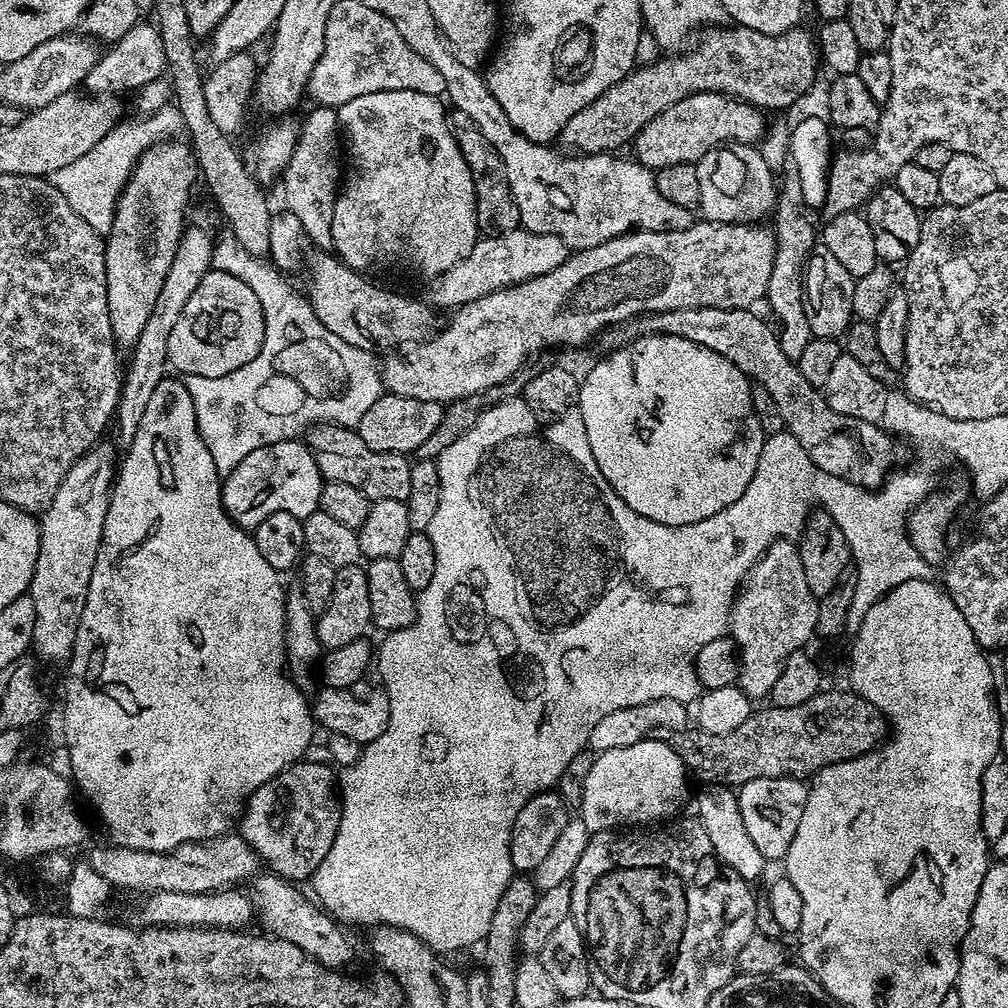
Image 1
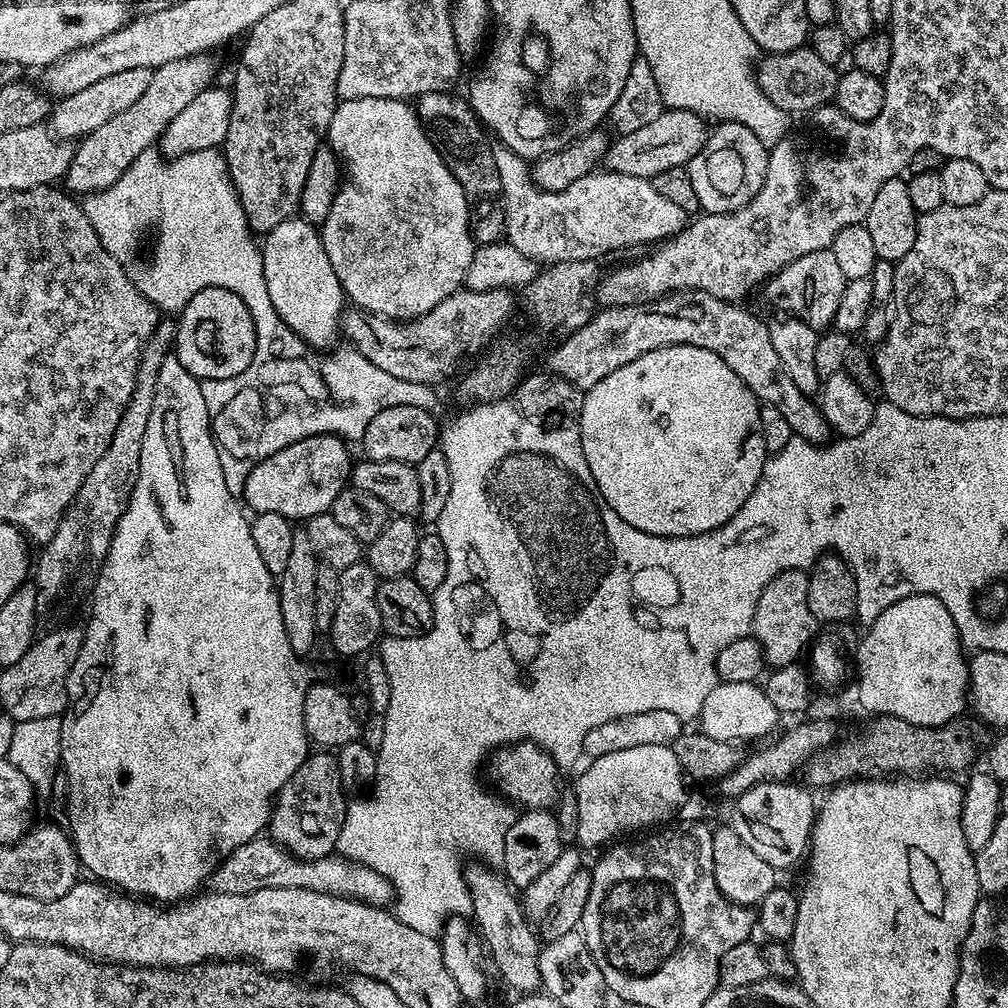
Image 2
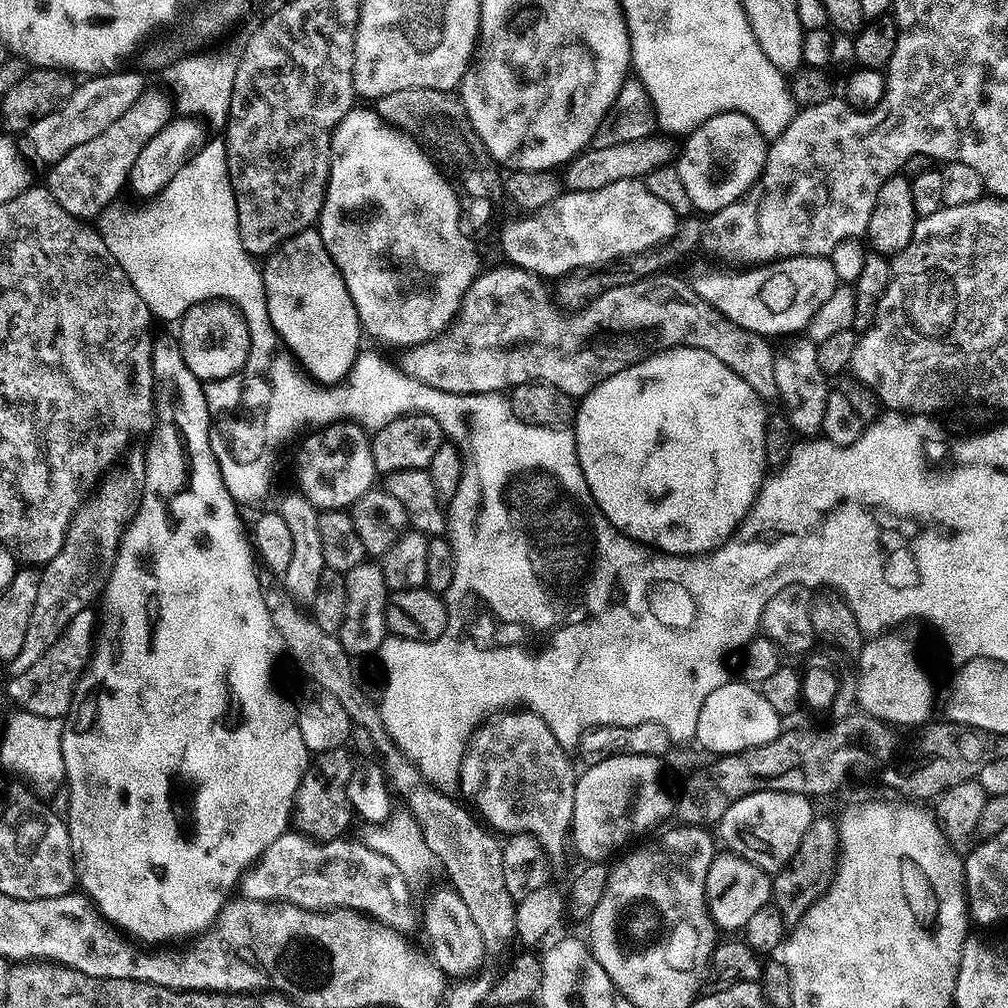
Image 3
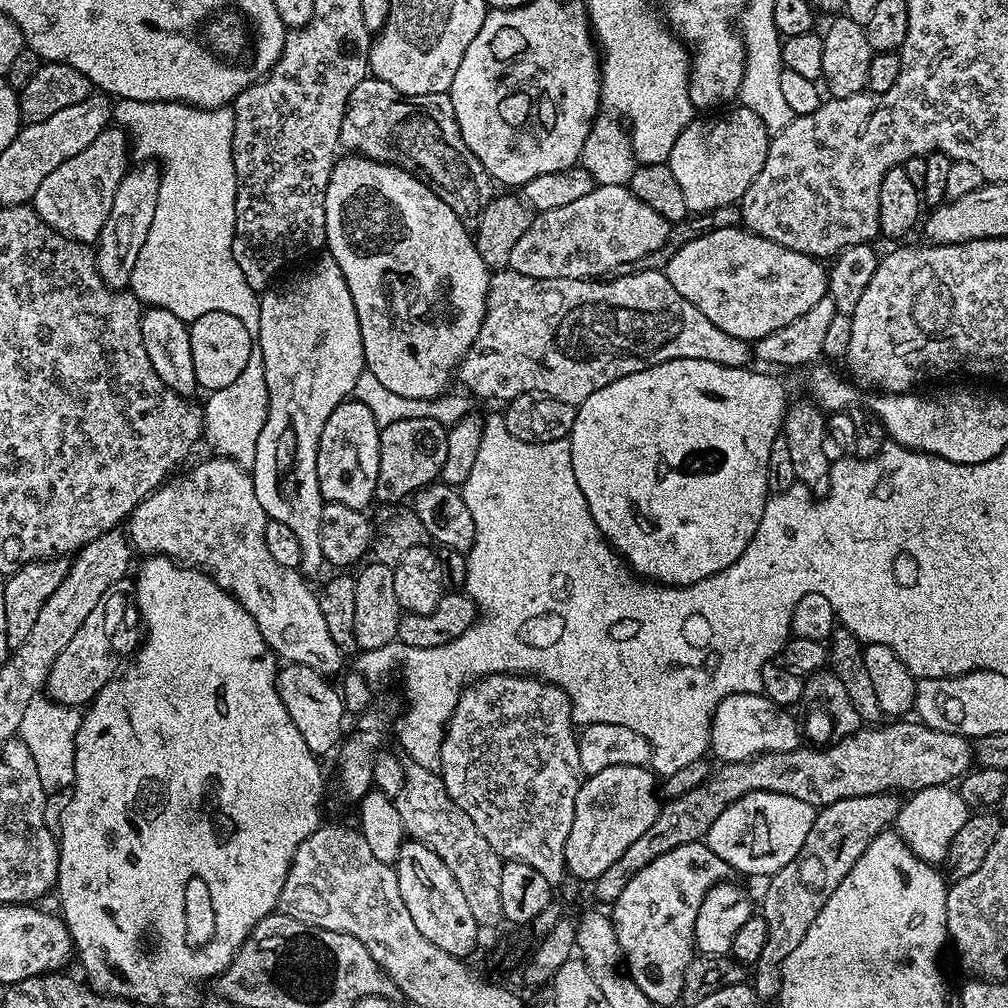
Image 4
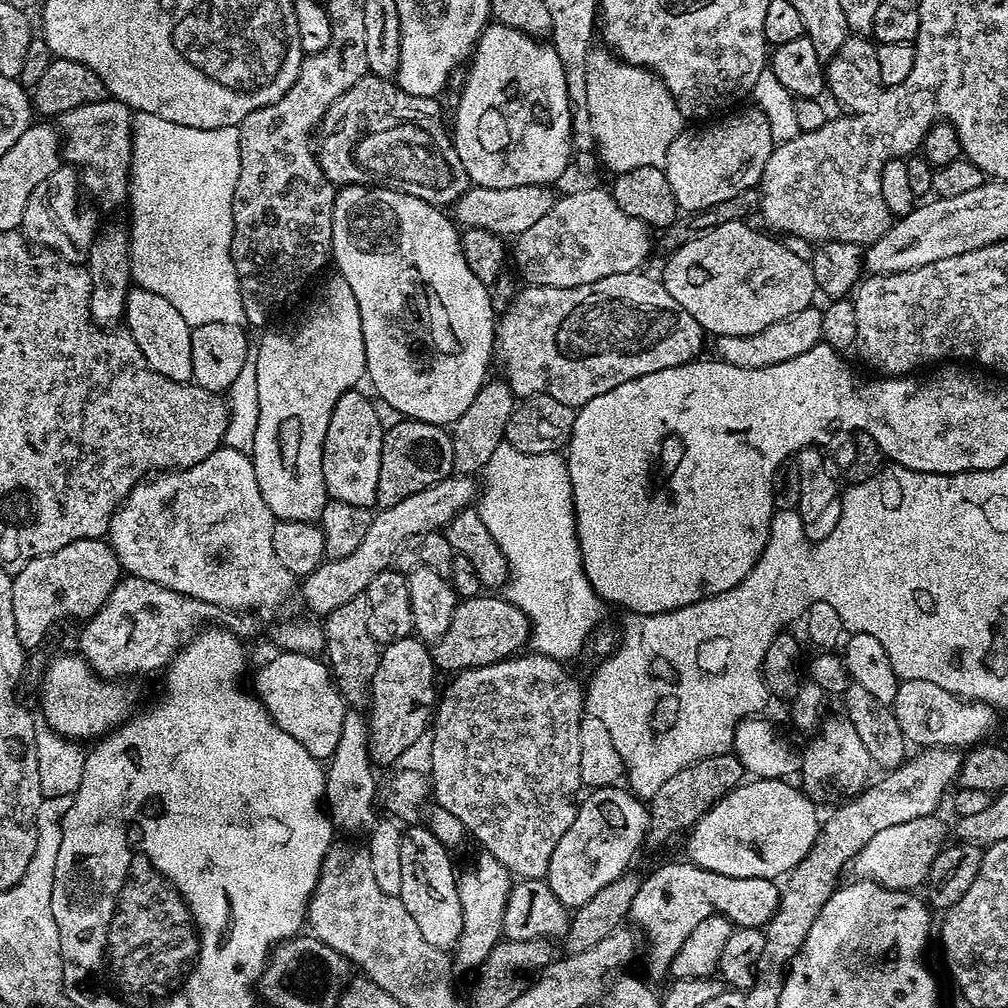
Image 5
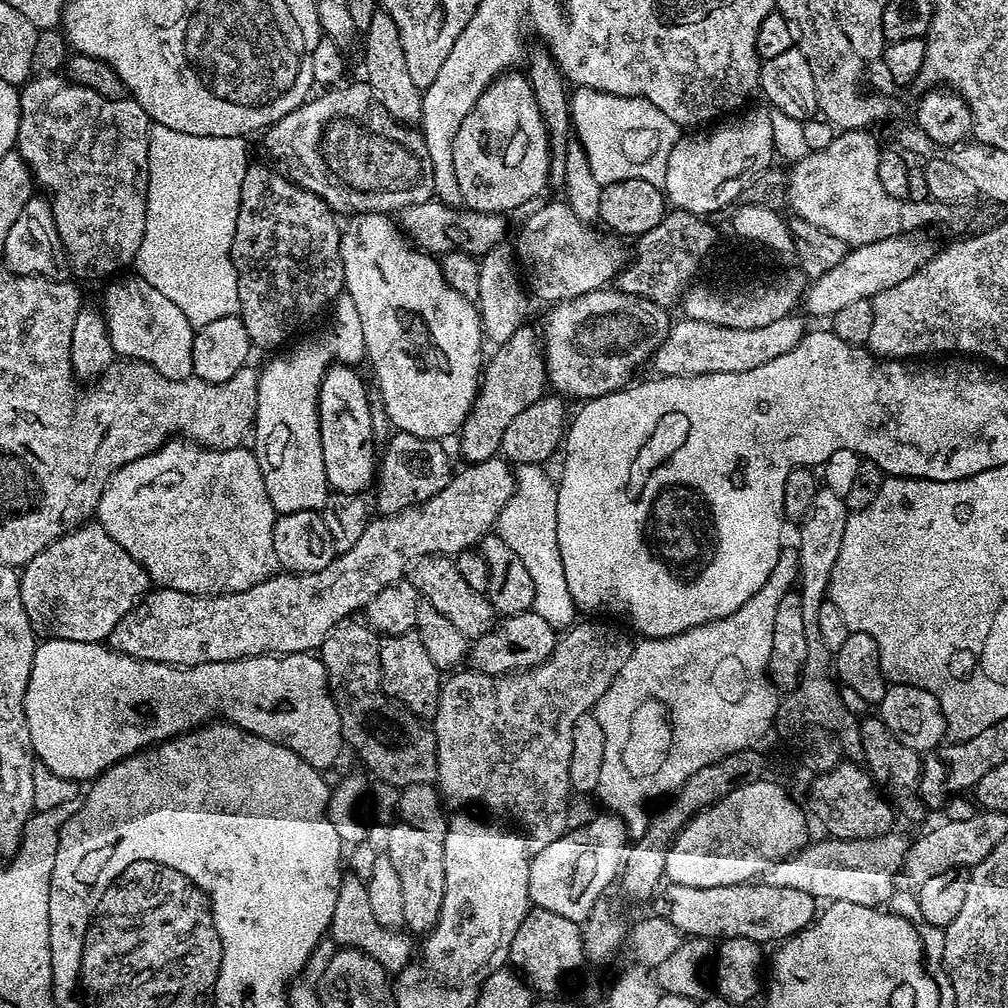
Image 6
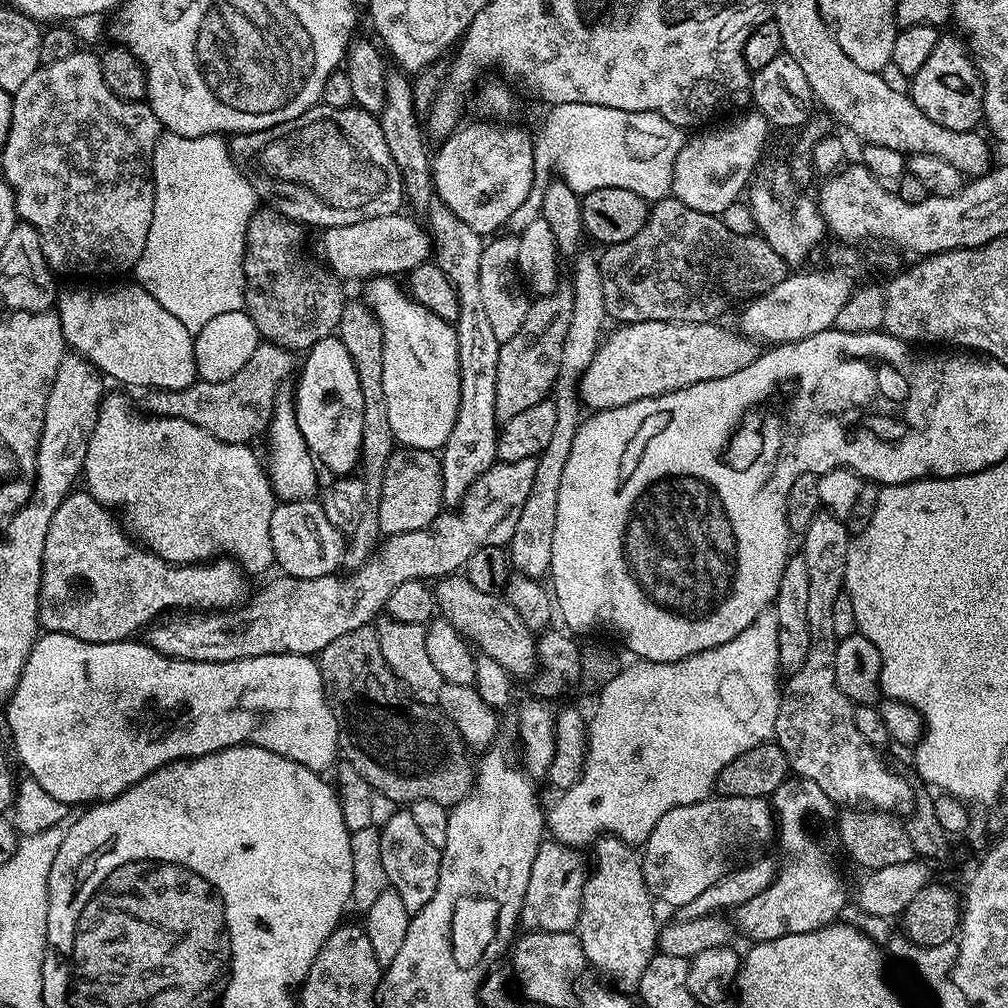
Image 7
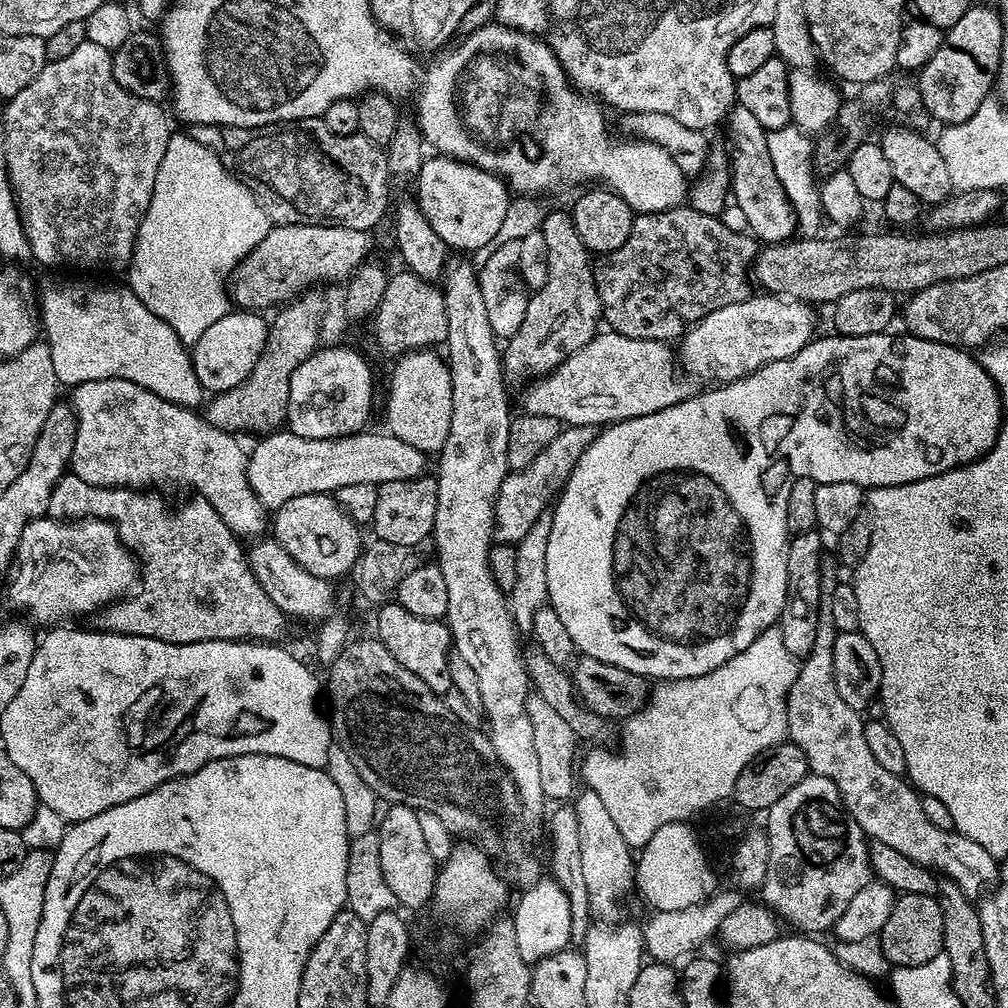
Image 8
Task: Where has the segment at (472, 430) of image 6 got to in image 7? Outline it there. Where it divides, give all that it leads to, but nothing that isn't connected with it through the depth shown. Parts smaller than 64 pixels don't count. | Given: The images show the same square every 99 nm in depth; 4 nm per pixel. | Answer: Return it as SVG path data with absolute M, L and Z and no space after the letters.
M560 286L555 292L536 296L528 305L526 320L519 327L518 334L501 343L498 354L498 394L494 398L497 421L515 418L521 410L538 406L538 402L549 399L562 366L562 346L570 330L573 310L571 287Z

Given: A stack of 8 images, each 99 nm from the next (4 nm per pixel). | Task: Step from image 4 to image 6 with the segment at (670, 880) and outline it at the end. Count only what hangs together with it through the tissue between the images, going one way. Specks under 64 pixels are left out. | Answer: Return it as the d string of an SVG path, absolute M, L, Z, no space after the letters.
M763 882L705 888L669 883L667 887L655 897L655 911L665 916L688 938L750 938L762 946L768 946L771 940L783 942L801 932L818 915L816 897L802 890L779 888Z

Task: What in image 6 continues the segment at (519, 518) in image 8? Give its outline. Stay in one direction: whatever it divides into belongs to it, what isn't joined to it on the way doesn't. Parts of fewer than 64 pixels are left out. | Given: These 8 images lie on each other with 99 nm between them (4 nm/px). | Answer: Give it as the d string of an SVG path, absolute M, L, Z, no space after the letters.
M499 455L491 456L486 462L468 464L457 471L452 480L434 498L393 516L369 519L362 538L350 546L350 550L332 557L330 566L322 566L317 572L277 574L266 582L258 582L250 590L225 592L223 596L195 596L173 588L152 590L140 603L129 610L114 626L106 644L121 656L133 656L146 662L175 664L178 668L193 668L210 662L230 662L251 656L271 656L290 652L315 653L320 644L338 626L338 622L359 613L388 584L405 579L413 560L422 556L451 556L467 552L479 545L485 536L497 527L506 502L516 489L516 474L513 465Z

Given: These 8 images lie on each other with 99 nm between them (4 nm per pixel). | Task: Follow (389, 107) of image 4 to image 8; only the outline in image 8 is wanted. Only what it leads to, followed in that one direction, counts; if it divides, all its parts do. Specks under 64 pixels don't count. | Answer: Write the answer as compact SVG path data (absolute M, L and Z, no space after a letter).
M319 116L305 120L289 120L282 124L267 124L261 128L239 128L225 124L193 124L190 135L194 142L202 142L219 160L224 169L236 176L256 195L269 221L278 224L321 224L342 226L350 230L366 232L375 229L375 224L388 208L388 157L381 145L359 134L339 136L326 126Z

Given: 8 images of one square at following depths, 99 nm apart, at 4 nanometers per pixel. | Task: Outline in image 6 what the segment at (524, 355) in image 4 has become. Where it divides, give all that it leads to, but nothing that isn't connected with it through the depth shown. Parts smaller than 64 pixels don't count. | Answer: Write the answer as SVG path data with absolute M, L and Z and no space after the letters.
M605 286L576 298L562 300L549 308L552 309L545 314L542 327L544 368L548 372L548 384L556 387L553 389L561 397L573 396L580 400L576 402L587 402L621 391L635 377L632 375L655 356L658 346L667 338L670 327L669 309L665 305L626 294L616 286Z

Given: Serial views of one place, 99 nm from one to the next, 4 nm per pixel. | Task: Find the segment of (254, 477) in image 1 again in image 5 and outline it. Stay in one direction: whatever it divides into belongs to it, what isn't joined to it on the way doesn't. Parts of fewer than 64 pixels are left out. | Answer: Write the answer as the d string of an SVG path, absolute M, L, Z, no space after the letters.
M360 390L344 392L338 398L338 406L334 406L334 414L330 414L330 426L326 426L326 442L322 446L322 478L326 482L326 490L333 500L350 502L350 506L372 508L376 504L378 490L378 466L382 462L382 438L384 428L378 422L375 403L360 393Z

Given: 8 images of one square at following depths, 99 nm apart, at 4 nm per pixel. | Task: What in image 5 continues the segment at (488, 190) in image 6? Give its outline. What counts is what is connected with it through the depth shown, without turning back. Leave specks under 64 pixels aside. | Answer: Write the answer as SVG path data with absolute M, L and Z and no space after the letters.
M492 22L480 33L480 38L476 41L476 46L467 68L468 77L464 80L464 89L460 92L460 101L456 104L454 143L456 145L456 153L466 170L469 181L478 188L513 188L514 186L534 186L535 184L543 184L545 186L555 185L558 177L563 174L563 171L574 160L574 149L572 147L572 107L568 97L564 67L555 48L552 47L551 43L545 42L543 39L535 36L528 36L522 30L514 30L505 24Z

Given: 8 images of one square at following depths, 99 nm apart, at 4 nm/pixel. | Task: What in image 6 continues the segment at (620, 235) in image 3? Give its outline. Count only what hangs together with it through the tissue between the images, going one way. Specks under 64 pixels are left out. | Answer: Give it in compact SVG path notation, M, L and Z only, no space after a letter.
M559 203L542 205L521 226L520 237L514 240L519 267L531 295L547 302L569 300L611 285L626 263L626 252L611 235L591 232L569 204Z

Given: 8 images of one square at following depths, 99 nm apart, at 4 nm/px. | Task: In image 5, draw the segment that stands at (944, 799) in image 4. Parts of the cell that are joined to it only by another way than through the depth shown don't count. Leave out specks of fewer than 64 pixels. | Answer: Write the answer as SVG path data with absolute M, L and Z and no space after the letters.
M936 814L919 816L914 818L912 822L898 822L898 826L890 826L887 830L878 830L878 834L874 834L874 838L870 838L870 842L866 842L866 846L862 846L862 850L850 862L851 871L856 871L857 877L874 880L877 884L886 888L919 889L919 884L921 887L928 879L928 871L934 862L934 858L946 844L944 824L938 817L939 815Z

